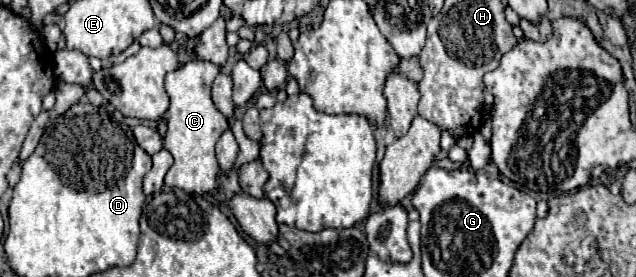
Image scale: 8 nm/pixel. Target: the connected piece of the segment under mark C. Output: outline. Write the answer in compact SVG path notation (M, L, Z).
M192 58L176 70L168 72L164 78L166 92L170 96L170 108L166 110L168 132L164 136L164 148L174 156L174 164L168 170L164 184L170 188L180 188L184 192L206 194L216 188L216 178L220 172L214 146L224 130L228 130L228 120L216 110L210 98L212 80L220 68L208 60Z

